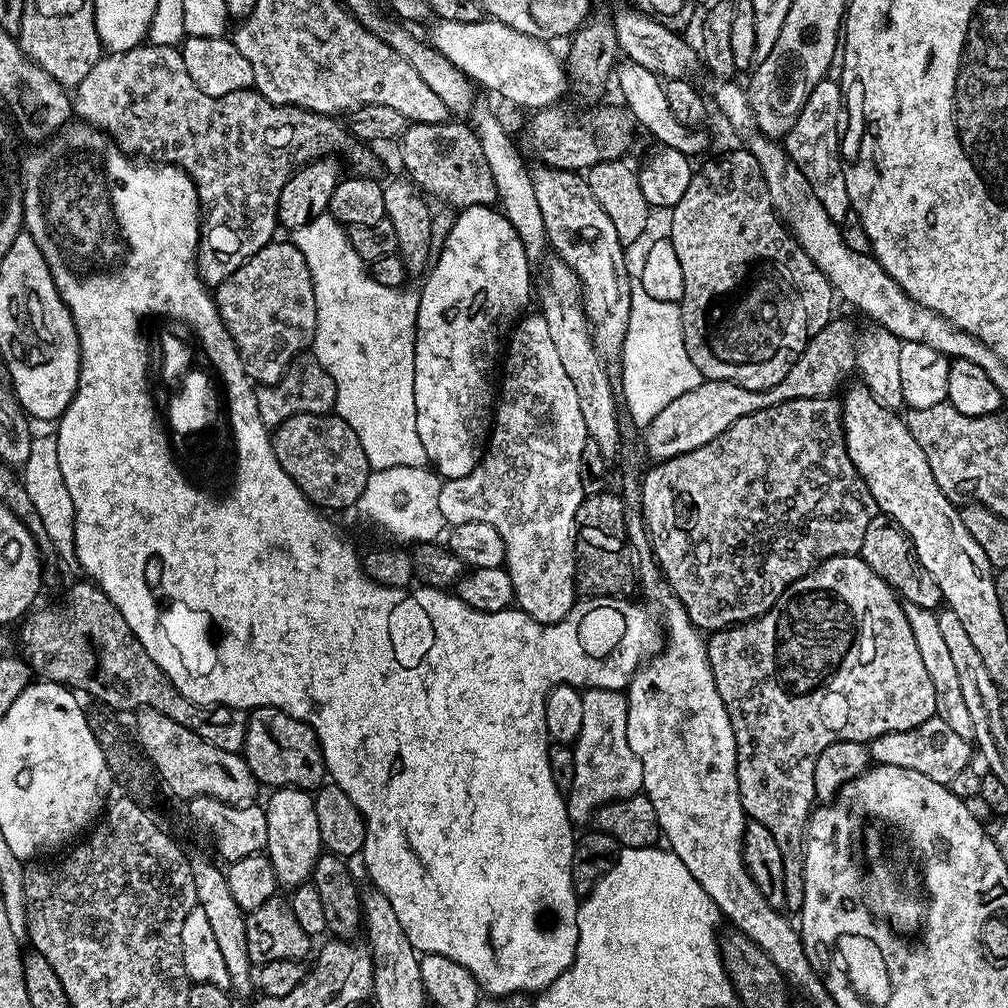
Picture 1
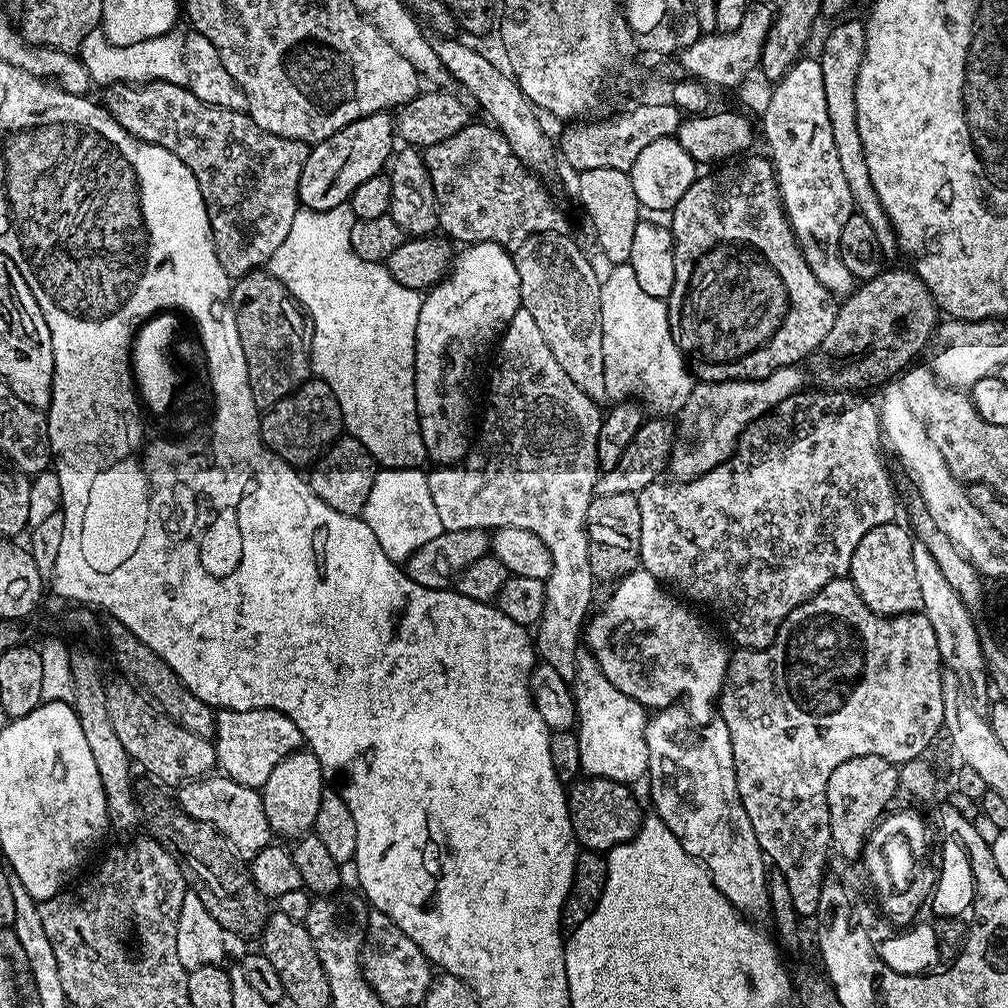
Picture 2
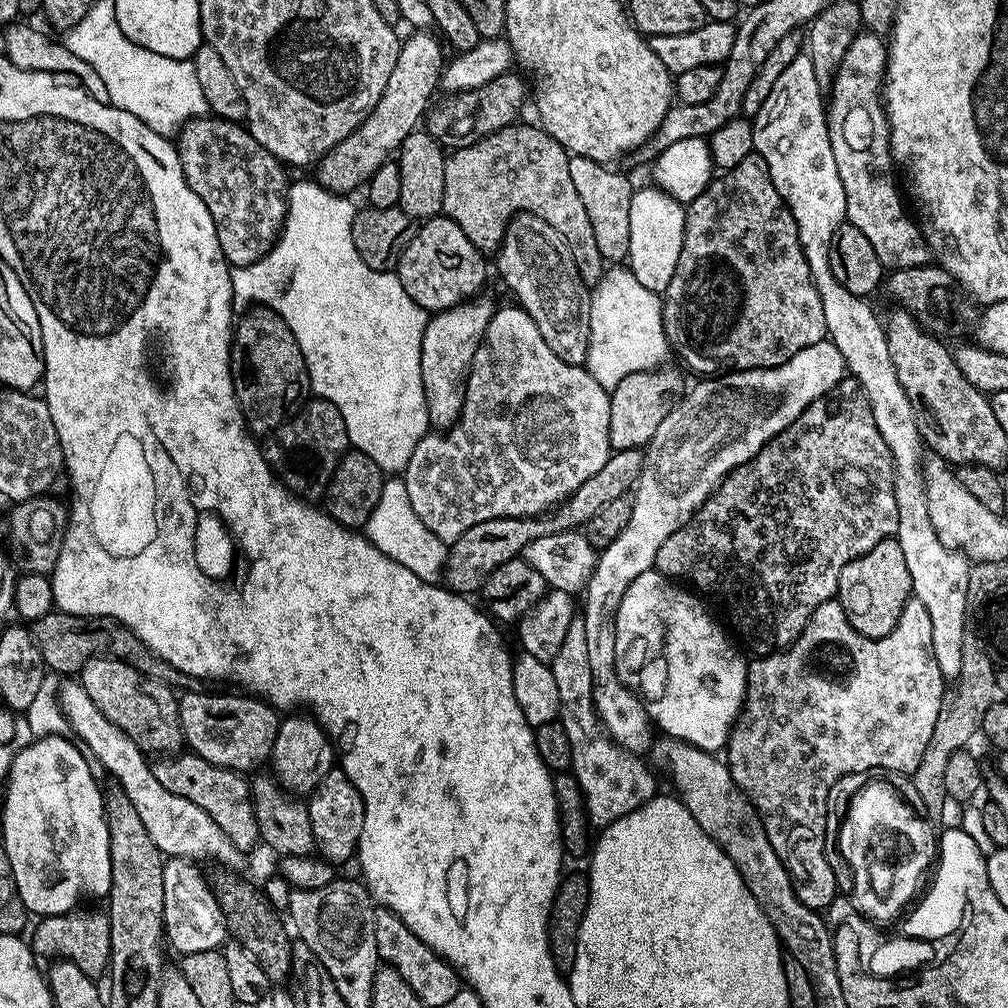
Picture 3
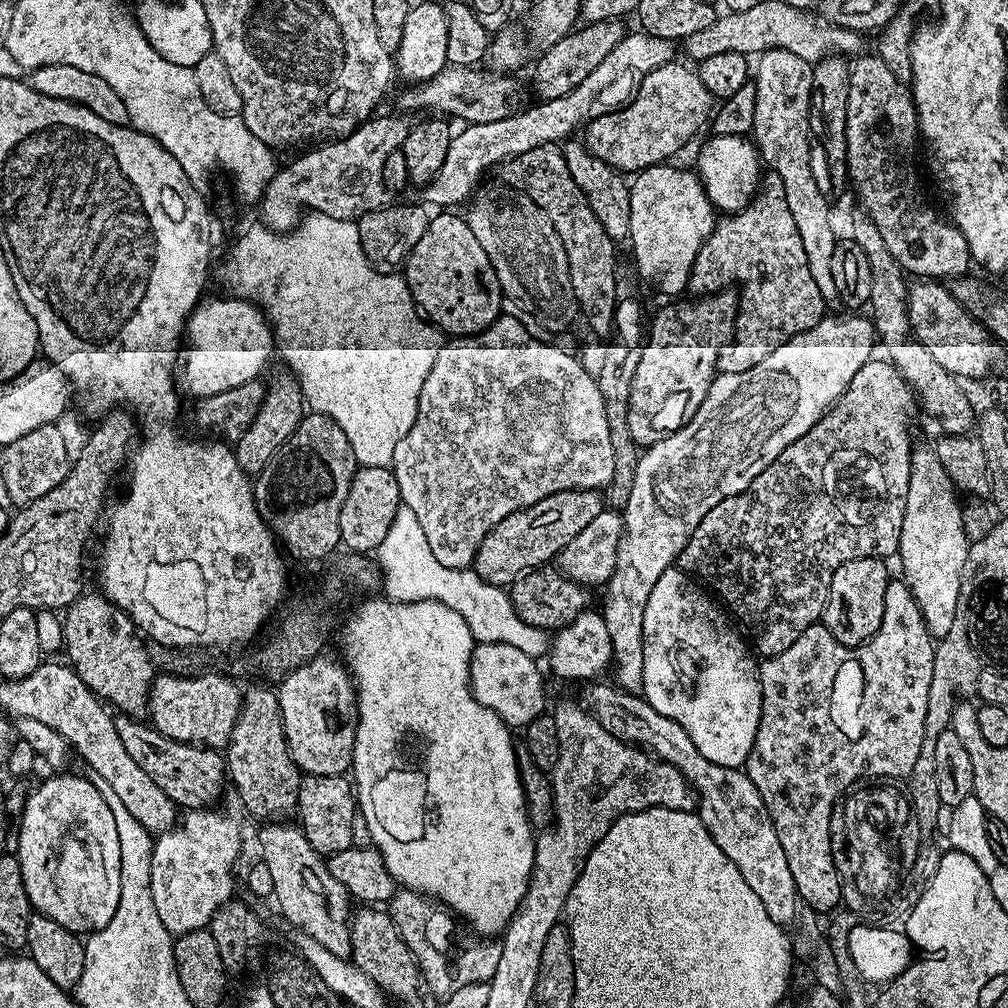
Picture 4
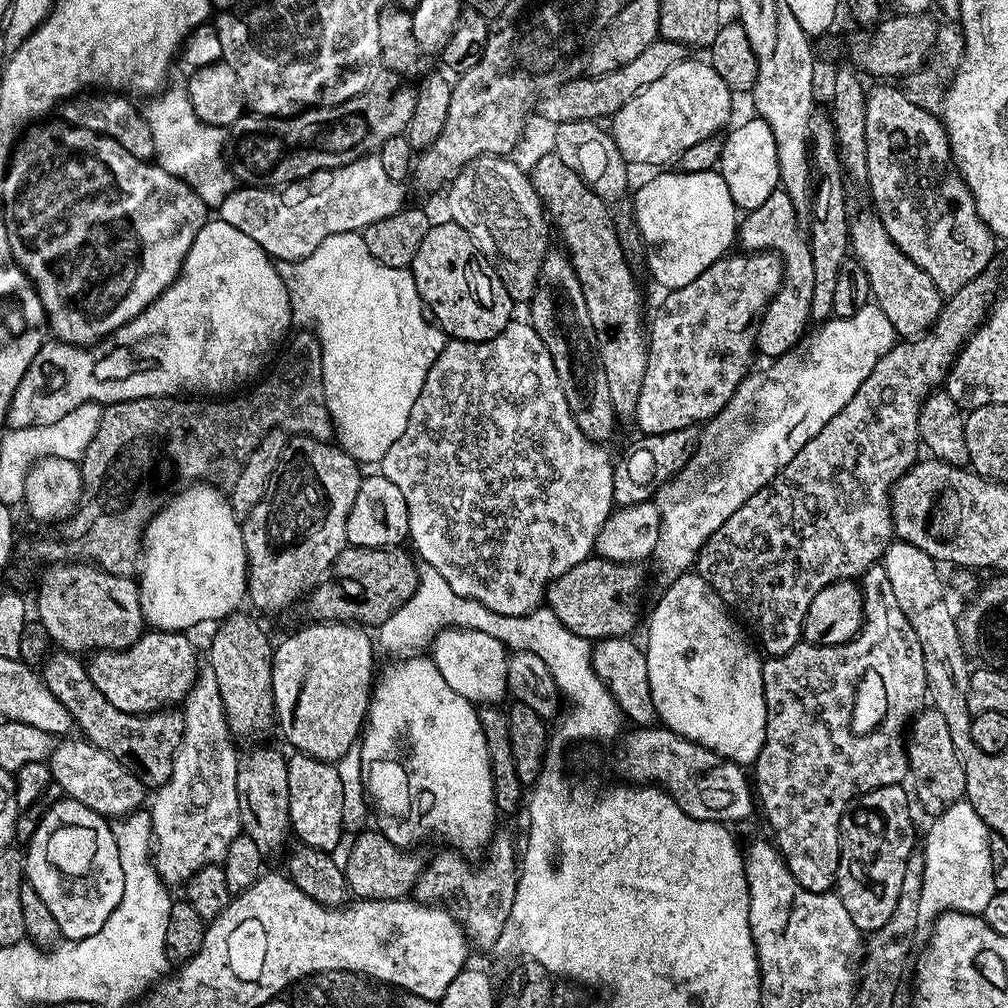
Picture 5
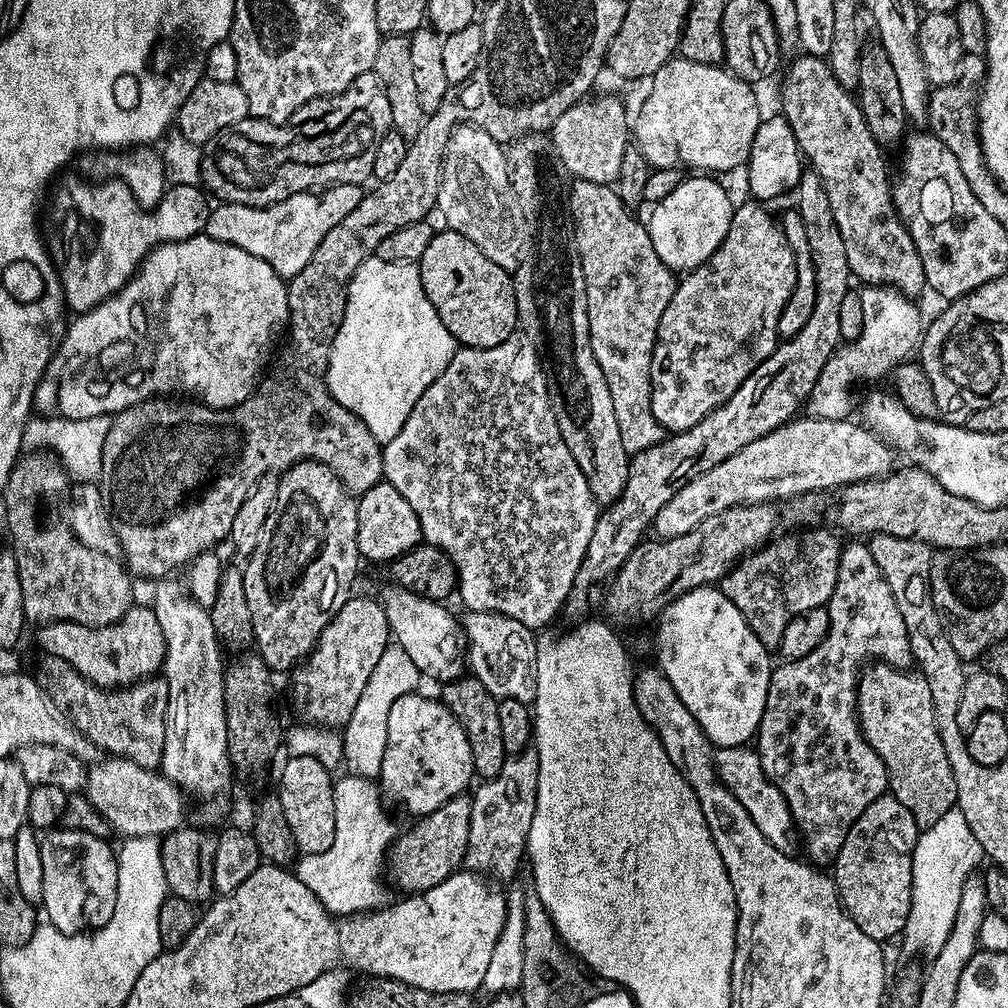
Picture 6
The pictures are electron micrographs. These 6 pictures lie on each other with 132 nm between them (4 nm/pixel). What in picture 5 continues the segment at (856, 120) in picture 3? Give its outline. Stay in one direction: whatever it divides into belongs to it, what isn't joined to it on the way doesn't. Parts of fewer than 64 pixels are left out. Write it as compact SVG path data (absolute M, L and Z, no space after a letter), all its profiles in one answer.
M888 82L877 84L877 88L867 89L866 98L866 166L870 170L866 188L872 191L871 207L898 250L930 274L941 294L957 292L993 263L997 237L982 222L970 190L956 169L943 119L935 112L922 110L922 106L914 106L899 87L891 88Z

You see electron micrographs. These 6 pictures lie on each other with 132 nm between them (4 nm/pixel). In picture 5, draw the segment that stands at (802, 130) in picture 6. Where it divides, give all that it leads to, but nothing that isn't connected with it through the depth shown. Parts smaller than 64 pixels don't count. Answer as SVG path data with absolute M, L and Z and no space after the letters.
M875 211L860 212L851 217L848 225L850 252L859 260L862 270L868 275L868 285L872 291L871 299L890 318L897 337L915 338L928 331L940 313L942 294L935 282L906 254L898 250L898 246L886 234L886 226L882 226L880 217Z

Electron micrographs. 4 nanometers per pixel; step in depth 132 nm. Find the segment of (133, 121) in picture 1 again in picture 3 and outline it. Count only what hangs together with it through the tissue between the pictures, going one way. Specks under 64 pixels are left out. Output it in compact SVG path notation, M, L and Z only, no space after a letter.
M211 114L207 116L198 116L188 121L178 133L178 139L175 141L176 151L180 153L180 161L182 162L182 170L186 182L190 186L190 190L194 190L194 194L198 194L198 198L202 198L202 202L206 202L206 210L210 210L210 214L214 218L214 226L218 234L218 242L222 246L222 254L228 260L229 265L239 266L242 264L252 264L255 260L261 260L276 242L277 236L280 235L280 229L284 226L284 216L288 213L288 185L289 177L284 177L286 172L285 165L274 158L274 154L270 154L270 150L266 150L262 146L258 146L258 142L250 133L243 123L234 120L221 120Z

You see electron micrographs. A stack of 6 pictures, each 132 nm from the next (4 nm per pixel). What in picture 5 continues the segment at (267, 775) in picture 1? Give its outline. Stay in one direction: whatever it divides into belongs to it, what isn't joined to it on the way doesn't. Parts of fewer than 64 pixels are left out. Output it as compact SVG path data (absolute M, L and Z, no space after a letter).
M145 631L134 646L120 652L100 650L87 661L88 677L94 686L118 710L142 716L171 709L188 697L198 679L196 648L182 632Z

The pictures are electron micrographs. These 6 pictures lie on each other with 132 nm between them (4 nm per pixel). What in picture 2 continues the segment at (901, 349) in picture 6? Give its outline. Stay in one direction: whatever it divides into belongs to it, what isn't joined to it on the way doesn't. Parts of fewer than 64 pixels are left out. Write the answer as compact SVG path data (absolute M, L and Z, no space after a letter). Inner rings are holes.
M799 367L779 368L774 370L766 378L761 380L721 380L719 382L700 382L695 385L686 398L686 406L682 406L678 413L678 419L674 424L672 438L672 455L668 457L667 471L677 476L677 481L695 480L703 472L710 471L714 466L727 460L736 449L736 441L741 434L751 426L755 420L768 415L777 404L781 404L786 398L790 398L795 392L805 387L804 376ZM584 646L576 650L576 673L570 685L578 721L575 733L582 750L581 773L588 778L601 776L615 784L629 786L635 785L635 780L643 781L648 775L646 726L649 717L644 705L622 694L622 690L602 674L596 655Z

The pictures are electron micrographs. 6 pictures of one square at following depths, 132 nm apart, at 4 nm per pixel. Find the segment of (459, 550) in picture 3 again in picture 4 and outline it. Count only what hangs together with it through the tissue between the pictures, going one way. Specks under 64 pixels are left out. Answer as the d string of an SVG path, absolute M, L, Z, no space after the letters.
M571 488L550 494L529 508L520 508L502 518L482 538L474 557L474 571L487 584L511 586L518 577L540 565L547 565L559 557L560 552L598 514L606 511L606 500L595 488Z

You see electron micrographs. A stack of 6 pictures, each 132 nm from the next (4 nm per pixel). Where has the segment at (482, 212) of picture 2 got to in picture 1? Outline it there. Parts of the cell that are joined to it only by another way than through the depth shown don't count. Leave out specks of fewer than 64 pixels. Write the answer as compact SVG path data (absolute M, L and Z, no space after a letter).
M416 124L414 148L410 148L412 152L402 161L402 167L408 171L405 172L407 179L411 180L421 193L430 192L438 199L453 204L453 209L456 210L475 204L492 206L498 200L494 178L490 174L486 154L482 154L475 127L465 124Z

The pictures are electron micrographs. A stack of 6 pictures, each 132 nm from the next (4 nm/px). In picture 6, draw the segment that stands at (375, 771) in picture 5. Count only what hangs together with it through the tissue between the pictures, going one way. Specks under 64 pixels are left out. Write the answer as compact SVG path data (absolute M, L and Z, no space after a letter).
M419 695L403 696L394 702L390 722L386 722L386 755L378 777L379 787L416 818L461 795L474 780L470 742L460 720L439 699Z

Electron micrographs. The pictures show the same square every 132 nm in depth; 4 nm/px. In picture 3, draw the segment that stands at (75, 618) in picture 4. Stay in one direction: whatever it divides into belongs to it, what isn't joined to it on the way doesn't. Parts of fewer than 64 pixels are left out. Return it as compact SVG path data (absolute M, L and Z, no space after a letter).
M106 655L97 656L94 660L87 660L79 670L78 681L85 688L91 701L98 706L98 710L110 722L114 722L114 726L118 726L118 730L122 730L122 734L130 737L139 746L141 752L145 754L157 752L155 754L157 757L164 758L169 754L179 753L185 747L184 735L180 729L180 701L177 693L167 684L154 682L150 678L146 678L146 674L134 670L134 666L126 666L126 662L112 660Z

